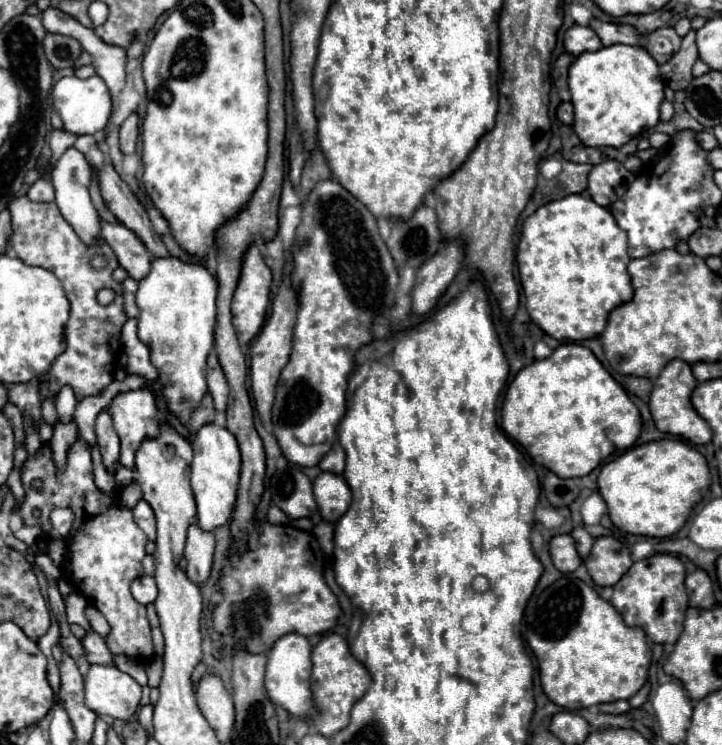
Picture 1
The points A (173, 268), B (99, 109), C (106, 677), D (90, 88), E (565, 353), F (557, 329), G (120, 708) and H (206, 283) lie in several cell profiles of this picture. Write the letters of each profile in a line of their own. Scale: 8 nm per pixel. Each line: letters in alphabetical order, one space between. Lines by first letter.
A H
B D
C G
E
F

